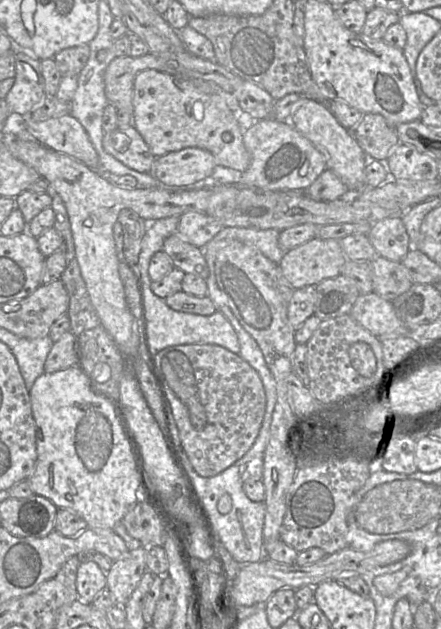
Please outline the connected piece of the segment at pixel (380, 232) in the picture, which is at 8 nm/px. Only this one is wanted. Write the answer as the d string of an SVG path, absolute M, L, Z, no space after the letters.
M385 218L374 223L367 237L378 256L401 262L411 250L411 241L401 218Z

